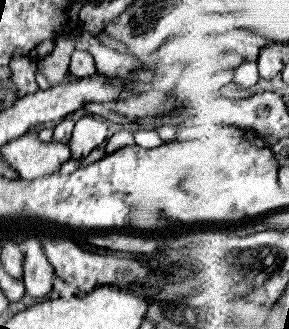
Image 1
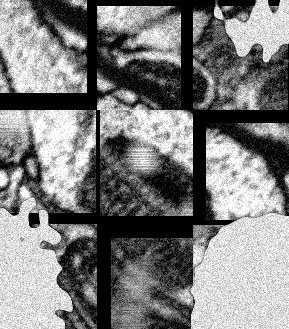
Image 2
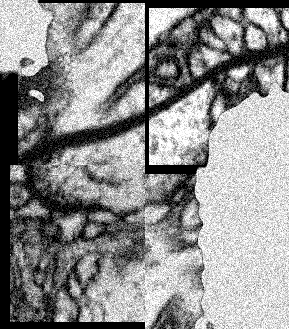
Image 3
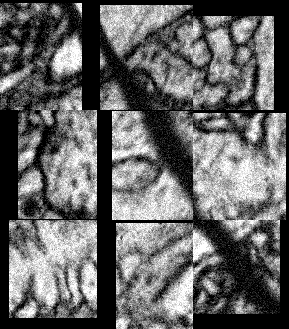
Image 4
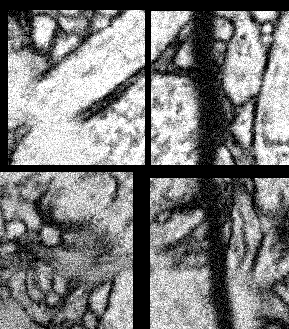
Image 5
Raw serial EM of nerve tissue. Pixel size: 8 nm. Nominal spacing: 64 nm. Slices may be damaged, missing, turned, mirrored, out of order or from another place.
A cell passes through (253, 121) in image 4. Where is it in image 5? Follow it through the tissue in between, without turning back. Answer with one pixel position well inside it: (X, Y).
(241, 131)

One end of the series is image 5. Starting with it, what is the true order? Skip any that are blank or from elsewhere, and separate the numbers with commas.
5, 3, 4, 1, 2

